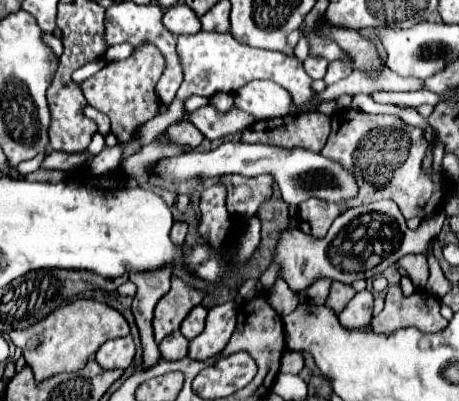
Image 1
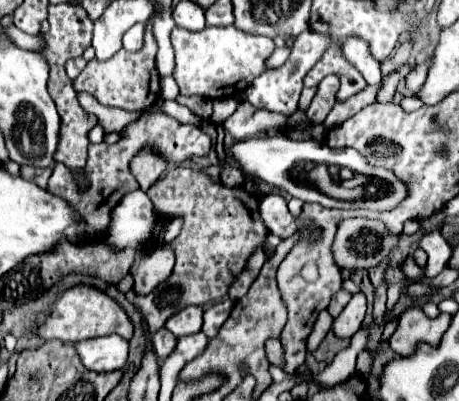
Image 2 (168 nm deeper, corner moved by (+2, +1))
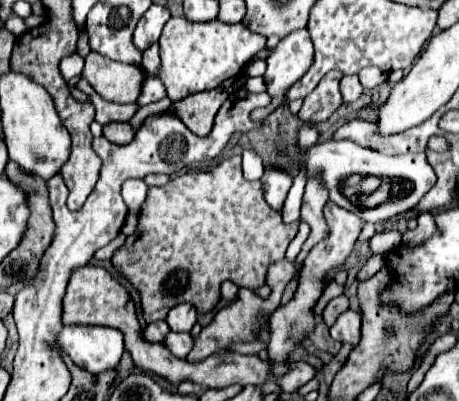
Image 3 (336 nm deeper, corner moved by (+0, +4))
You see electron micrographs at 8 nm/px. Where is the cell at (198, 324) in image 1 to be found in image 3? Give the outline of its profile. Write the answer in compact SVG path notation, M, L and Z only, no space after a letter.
M178 304L168 312L168 326L172 332L190 332L198 320L198 312L192 304Z

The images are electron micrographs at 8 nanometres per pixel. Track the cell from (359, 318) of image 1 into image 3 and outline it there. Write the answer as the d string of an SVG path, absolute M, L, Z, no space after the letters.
M348 308L342 312L336 320L336 324L330 328L330 336L340 342L358 344L360 342L360 312Z

